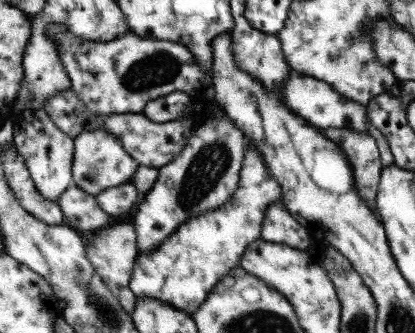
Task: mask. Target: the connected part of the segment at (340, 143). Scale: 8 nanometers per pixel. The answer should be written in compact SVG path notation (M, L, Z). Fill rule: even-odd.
M323 128L320 131L334 142L347 157L352 168L352 179L355 190L362 198L363 204L369 208L380 222L375 205L382 164L378 155L374 138L367 132L351 131L341 128Z

